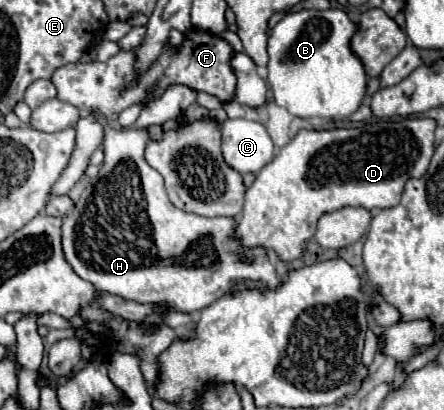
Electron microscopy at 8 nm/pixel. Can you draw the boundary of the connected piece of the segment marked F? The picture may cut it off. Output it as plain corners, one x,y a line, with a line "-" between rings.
191,28
185,32
183,44
179,48
167,42
159,58
143,72
135,70
137,48
133,48
133,50
121,50
107,62
95,60
87,64
75,62
71,66
63,66
53,74
51,82
57,88
59,100
69,102
83,112
97,108
105,120
115,122
119,112
123,112
125,108
133,104
147,104
149,94
153,94
153,98
159,98
173,84
183,84
195,92
207,92
211,96
217,96
221,102
231,102
237,88
237,76
231,68
231,58
233,58
233,46
227,40
207,30

